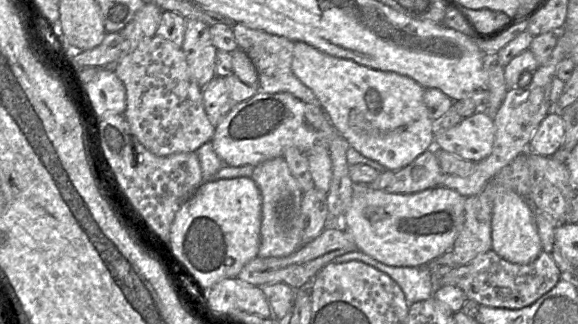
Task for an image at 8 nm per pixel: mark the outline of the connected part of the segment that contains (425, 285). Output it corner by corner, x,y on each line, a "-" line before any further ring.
358,250
341,255
332,262
341,264
349,261
361,261
388,275
401,288
408,306
416,302
425,301
434,294
434,278
427,265
392,267

